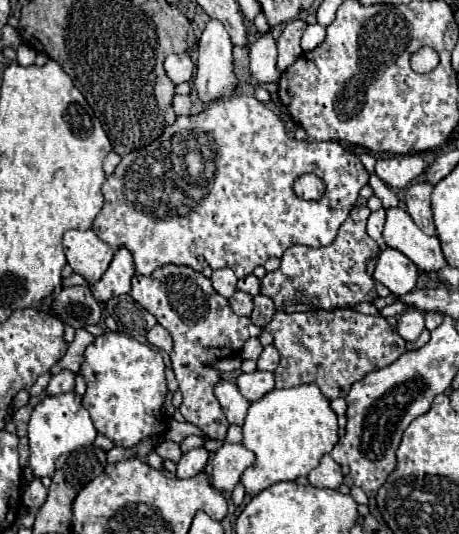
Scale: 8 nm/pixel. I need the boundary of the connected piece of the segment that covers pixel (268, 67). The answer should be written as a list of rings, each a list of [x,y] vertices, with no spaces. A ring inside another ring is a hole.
[[[263,34],[253,46],[251,46],[251,76],[261,82],[277,82],[281,72],[277,68],[277,48],[275,40],[269,34]]]

